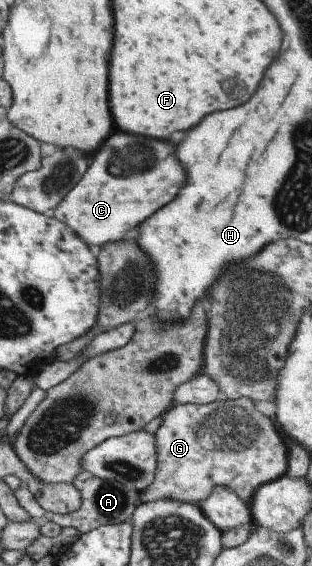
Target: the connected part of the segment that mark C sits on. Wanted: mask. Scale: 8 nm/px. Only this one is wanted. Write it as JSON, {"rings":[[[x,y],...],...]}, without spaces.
{"rings":[[[116,131],[92,157],[82,181],[53,213],[59,220],[64,219],[64,223],[72,223],[77,234],[96,250],[96,245],[124,239],[128,231],[136,229],[160,207],[174,201],[186,185],[186,173],[184,163],[176,157],[176,149],[170,143]]]}

